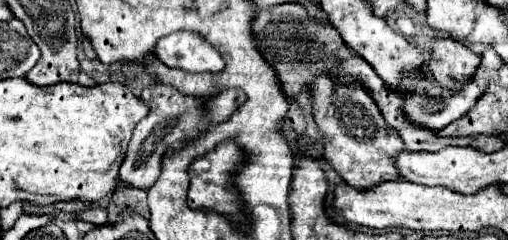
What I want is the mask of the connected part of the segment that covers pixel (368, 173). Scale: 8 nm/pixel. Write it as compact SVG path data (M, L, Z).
M331 74L315 78L313 94L313 114L323 132L323 156L339 172L339 176L357 190L371 190L381 182L395 180L399 170L395 166L395 154L407 150L399 134L387 126L373 98L361 84L339 84Z

